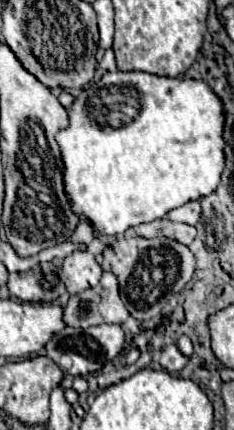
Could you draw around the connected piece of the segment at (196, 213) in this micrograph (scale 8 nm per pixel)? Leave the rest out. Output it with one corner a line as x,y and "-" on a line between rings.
198,200
188,202
188,204
180,206
180,208
174,208
174,210
168,214
168,218
170,218
172,222
184,222
184,224
192,224
192,226
198,224
200,216
202,216
202,206
200,206

